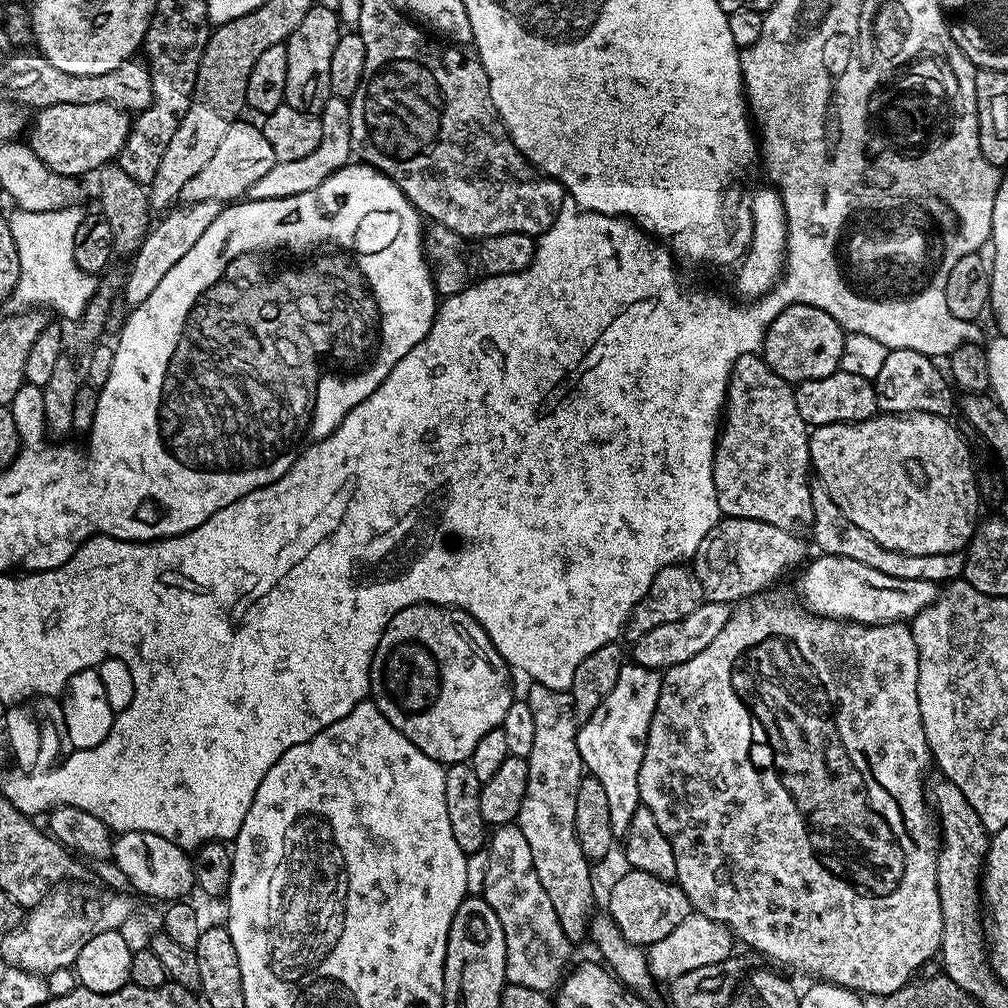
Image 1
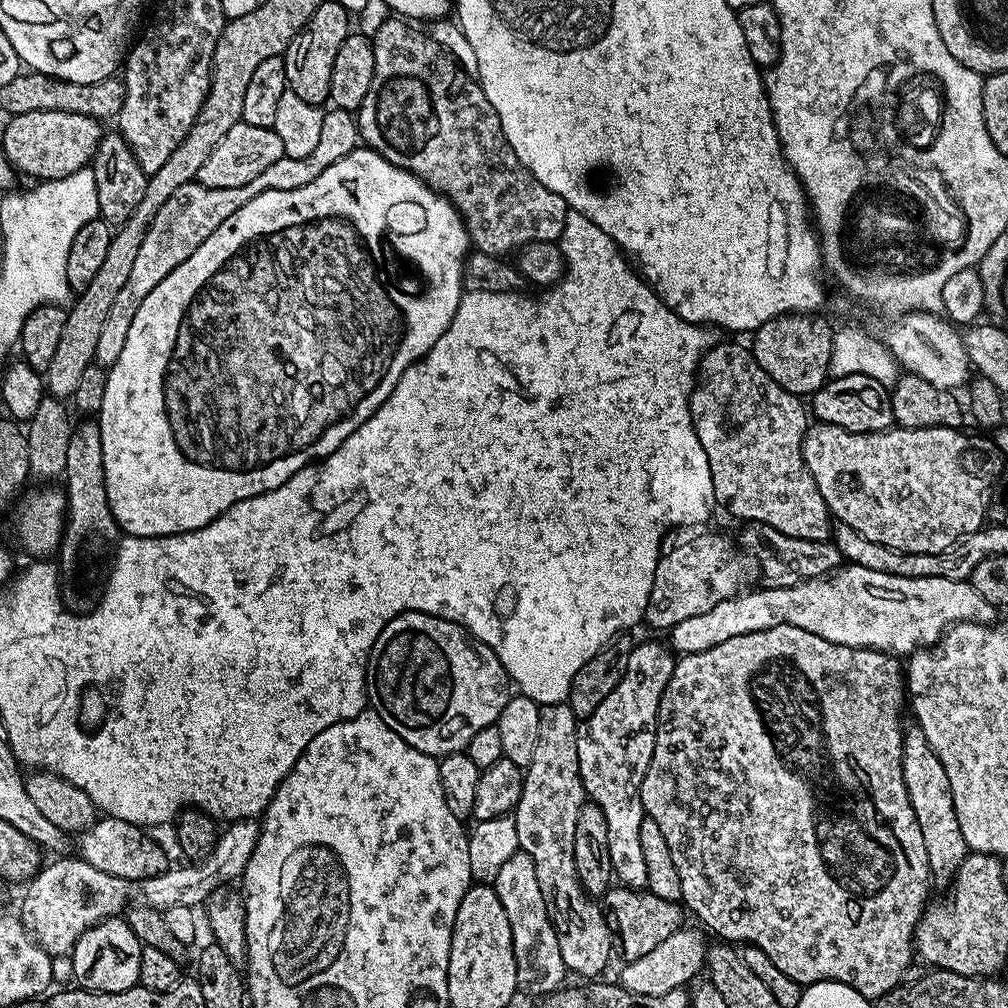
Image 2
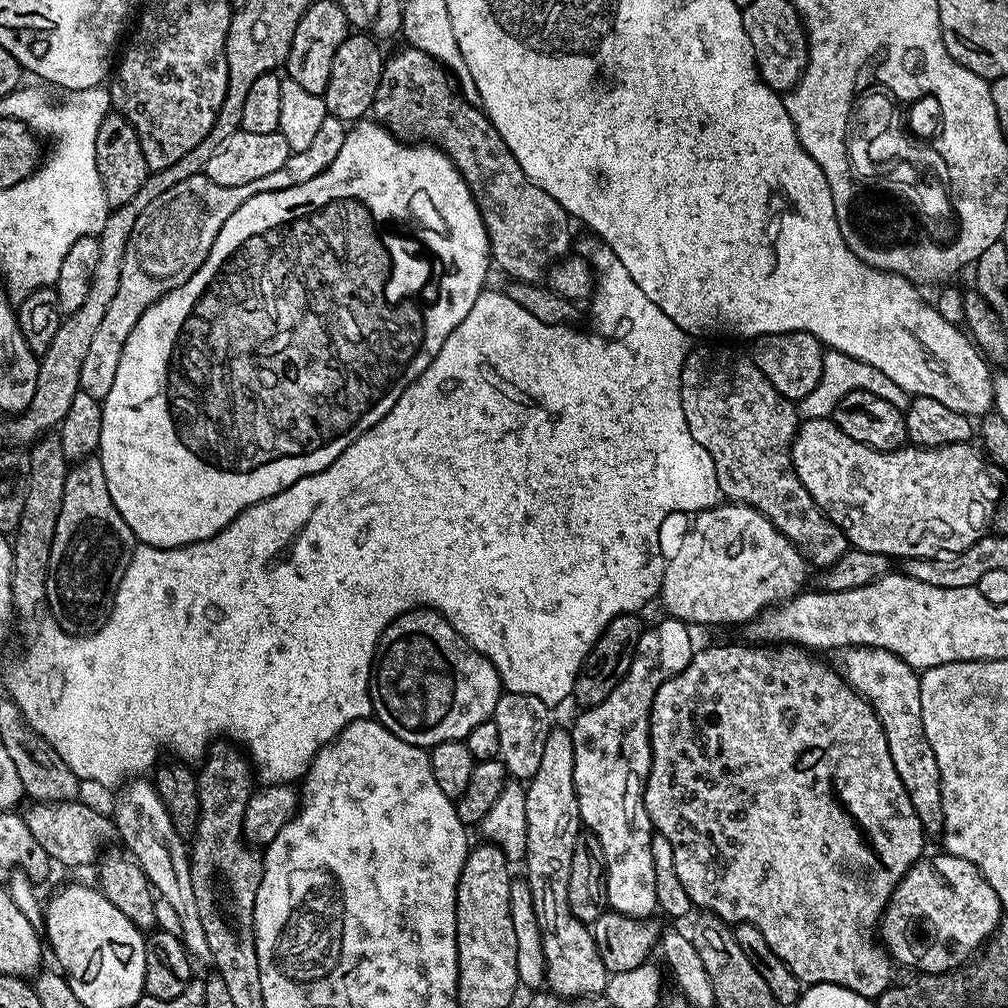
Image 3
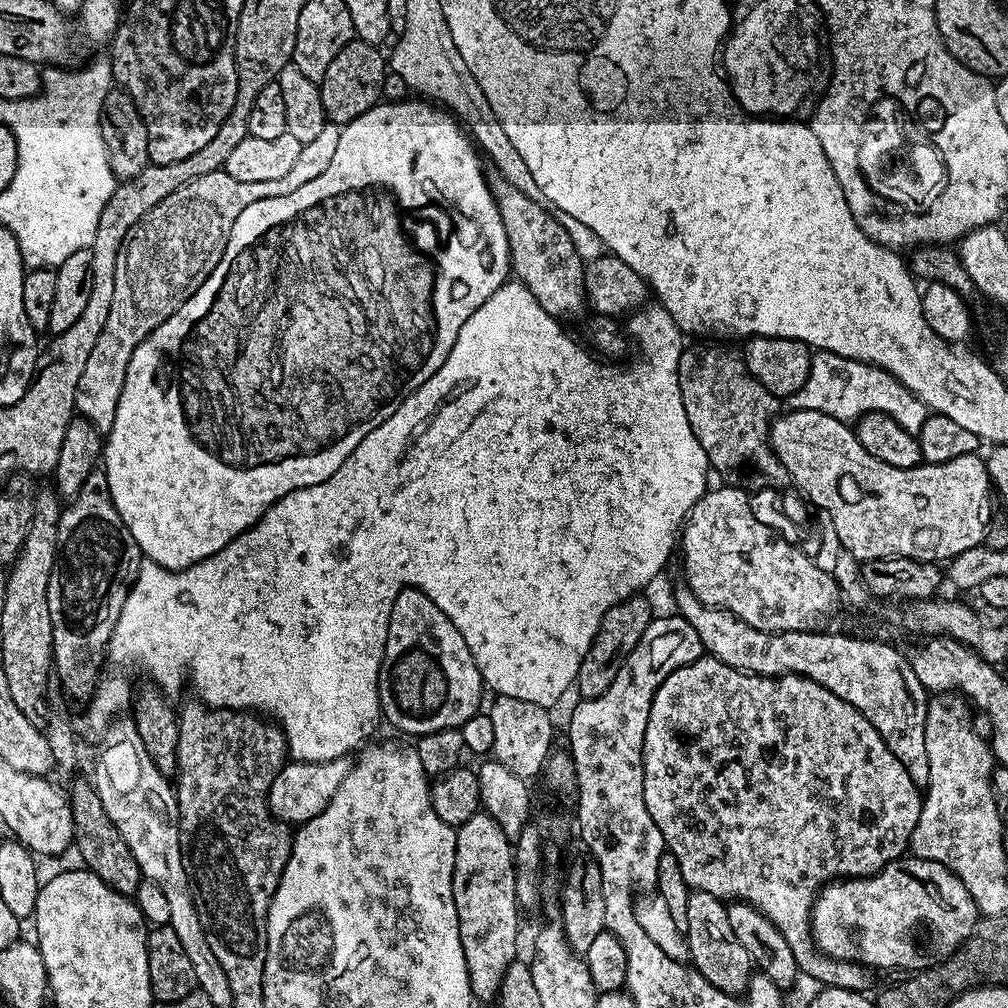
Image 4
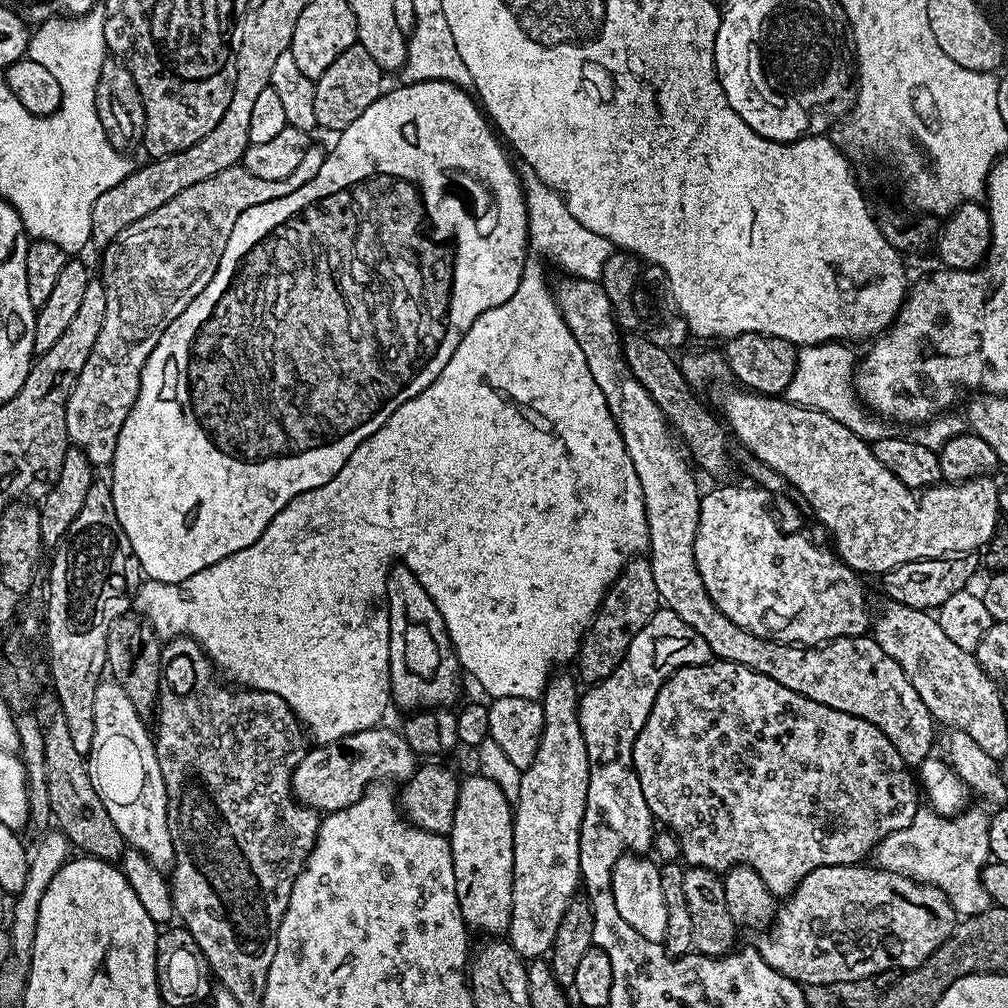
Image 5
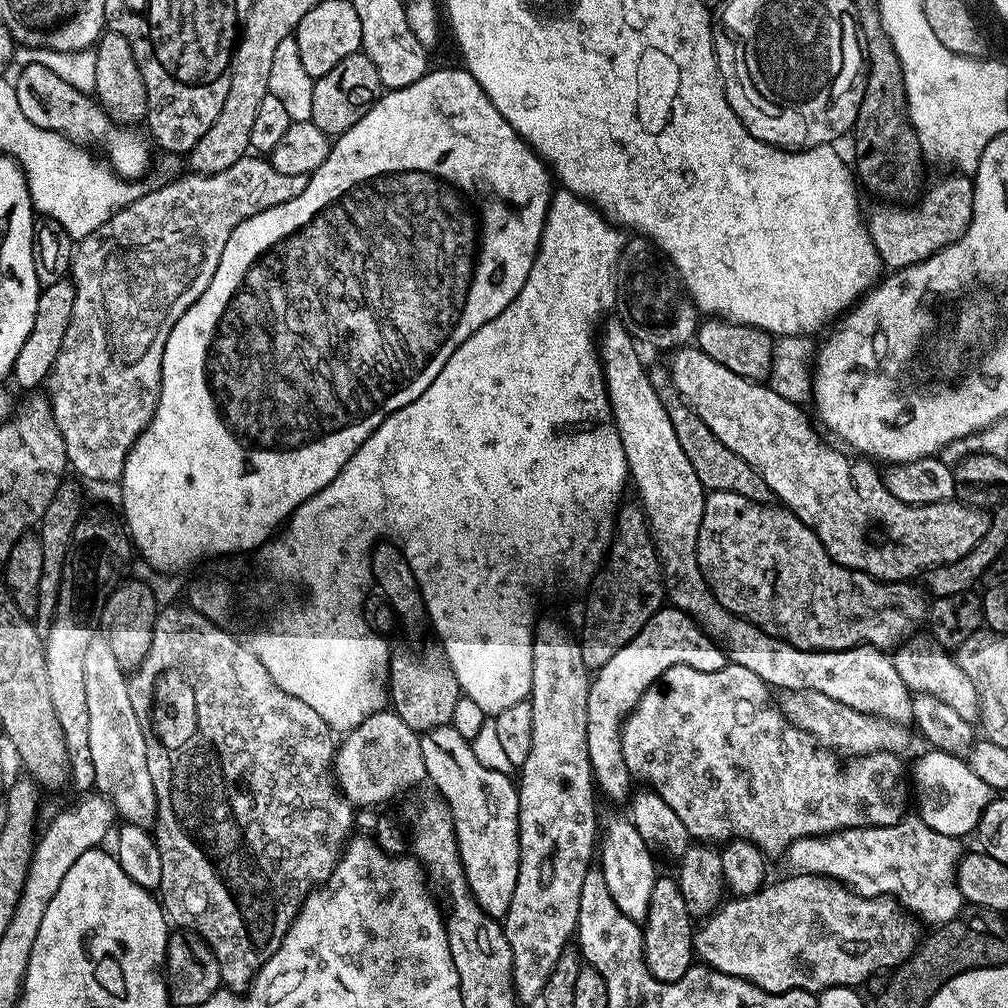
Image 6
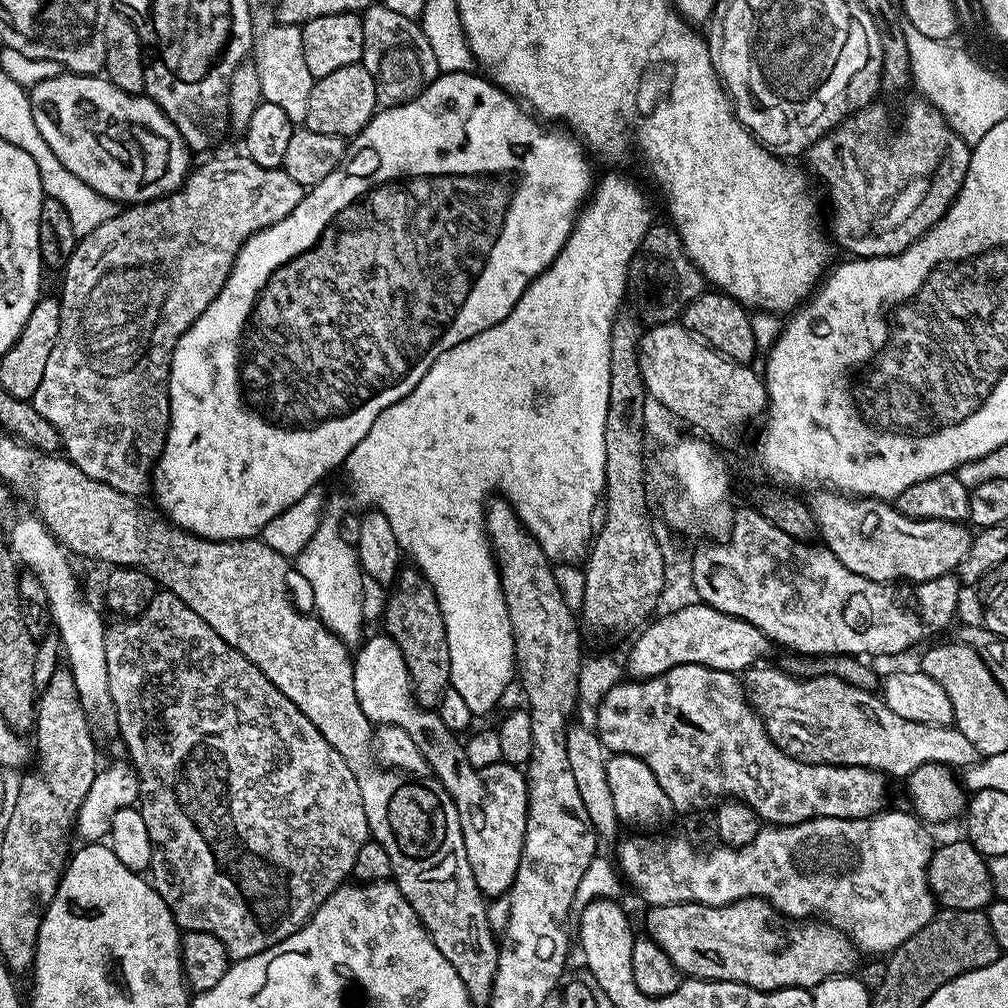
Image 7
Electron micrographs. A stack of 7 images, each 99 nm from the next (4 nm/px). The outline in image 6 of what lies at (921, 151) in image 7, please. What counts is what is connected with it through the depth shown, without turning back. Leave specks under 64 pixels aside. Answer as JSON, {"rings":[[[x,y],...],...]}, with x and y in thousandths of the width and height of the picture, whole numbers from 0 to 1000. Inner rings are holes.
{"rings":[[[960,173],[943,174],[935,176],[930,183],[925,183],[922,187],[920,184],[919,189],[904,205],[873,200],[865,211],[860,211],[861,235],[867,240],[873,261],[878,267],[892,268],[915,260],[933,246],[942,244],[960,227],[966,204],[965,176]]]}

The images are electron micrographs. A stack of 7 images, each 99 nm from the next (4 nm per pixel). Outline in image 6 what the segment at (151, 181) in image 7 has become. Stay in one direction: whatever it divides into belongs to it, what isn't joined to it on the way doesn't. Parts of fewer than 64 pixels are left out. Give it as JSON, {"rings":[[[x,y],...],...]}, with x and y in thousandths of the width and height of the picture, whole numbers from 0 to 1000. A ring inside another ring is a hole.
{"rings":[[[26,64],[21,66],[18,72],[20,76],[14,79],[18,105],[22,113],[26,113],[30,121],[34,121],[34,125],[51,131],[62,131],[66,139],[72,139],[74,143],[80,145],[100,147],[104,151],[102,154],[106,162],[110,164],[115,174],[122,178],[135,181],[140,178],[138,175],[146,173],[148,140],[142,130],[116,123],[107,116],[106,111],[94,98],[69,85],[69,82],[46,65]]]}

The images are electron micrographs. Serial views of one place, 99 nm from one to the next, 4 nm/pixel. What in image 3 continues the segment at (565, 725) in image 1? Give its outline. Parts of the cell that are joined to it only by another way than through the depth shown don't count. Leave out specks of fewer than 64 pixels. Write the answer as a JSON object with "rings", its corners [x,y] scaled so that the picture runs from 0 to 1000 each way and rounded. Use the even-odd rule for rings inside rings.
{"rings":[[[549,721],[538,743],[538,752],[534,759],[534,768],[523,775],[522,788],[522,847],[519,856],[524,857],[522,872],[536,916],[538,942],[542,946],[542,976],[557,990],[591,990],[602,981],[604,965],[593,946],[591,932],[584,918],[578,917],[565,903],[563,880],[565,879],[565,855],[569,851],[569,835],[577,823],[573,792],[569,784],[569,736],[563,721]]]}

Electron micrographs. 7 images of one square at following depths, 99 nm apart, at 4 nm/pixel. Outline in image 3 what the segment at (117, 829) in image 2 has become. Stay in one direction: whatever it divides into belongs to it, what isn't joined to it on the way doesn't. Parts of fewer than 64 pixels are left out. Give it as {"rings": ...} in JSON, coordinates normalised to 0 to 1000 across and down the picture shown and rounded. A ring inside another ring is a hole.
{"rings":[[[78,793],[63,794],[61,798],[36,796],[31,799],[33,802],[26,806],[30,826],[34,827],[50,853],[57,858],[68,857],[71,861],[77,860],[78,857],[94,858],[104,842],[116,832],[114,816],[108,811],[106,813],[97,803],[79,797]]]}

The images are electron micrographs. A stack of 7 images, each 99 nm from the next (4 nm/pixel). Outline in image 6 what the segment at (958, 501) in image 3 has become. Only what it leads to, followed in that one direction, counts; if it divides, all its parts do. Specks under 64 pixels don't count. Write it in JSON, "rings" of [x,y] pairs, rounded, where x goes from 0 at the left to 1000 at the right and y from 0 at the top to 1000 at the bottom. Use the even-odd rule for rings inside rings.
{"rings":[[[676,343],[666,353],[667,381],[679,400],[689,407],[704,427],[708,427],[708,435],[712,435],[716,442],[724,442],[732,454],[756,470],[767,493],[810,531],[817,545],[836,563],[858,567],[874,577],[897,577],[905,573],[908,567],[916,568],[931,560],[953,556],[979,530],[981,509],[962,500],[948,496],[915,502],[891,498],[891,494],[879,486],[876,471],[864,455],[846,454],[832,443],[824,444],[810,430],[811,422],[802,418],[801,411],[796,407],[798,405],[770,391],[761,380],[741,377],[728,371],[728,367],[720,367],[720,363],[708,359],[708,355],[689,343]]]}

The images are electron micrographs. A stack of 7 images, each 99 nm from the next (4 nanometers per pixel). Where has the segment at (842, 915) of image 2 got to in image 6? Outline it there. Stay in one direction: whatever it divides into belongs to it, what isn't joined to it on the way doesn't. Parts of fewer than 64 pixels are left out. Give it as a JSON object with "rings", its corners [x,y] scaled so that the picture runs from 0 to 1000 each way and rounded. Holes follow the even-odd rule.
{"rings":[[[722,658],[716,665],[701,667],[686,663],[680,659],[665,661],[661,669],[657,669],[637,688],[637,692],[631,697],[631,702],[619,715],[619,723],[615,725],[617,732],[617,752],[621,752],[621,760],[628,771],[640,774],[642,781],[651,786],[677,812],[677,819],[681,819],[684,830],[690,835],[721,835],[727,831],[743,833],[745,837],[750,837],[759,847],[766,845],[781,846],[782,840],[790,833],[795,833],[801,829],[819,829],[823,825],[834,825],[840,821],[874,821],[890,817],[892,813],[898,813],[901,802],[901,784],[903,788],[903,778],[897,775],[897,758],[892,749],[888,746],[864,746],[858,750],[847,750],[838,753],[838,758],[833,759],[830,747],[825,743],[813,738],[803,726],[798,726],[795,722],[789,722],[773,701],[768,697],[768,690],[764,686],[764,680],[752,669],[747,669],[740,665],[740,661]]]}

